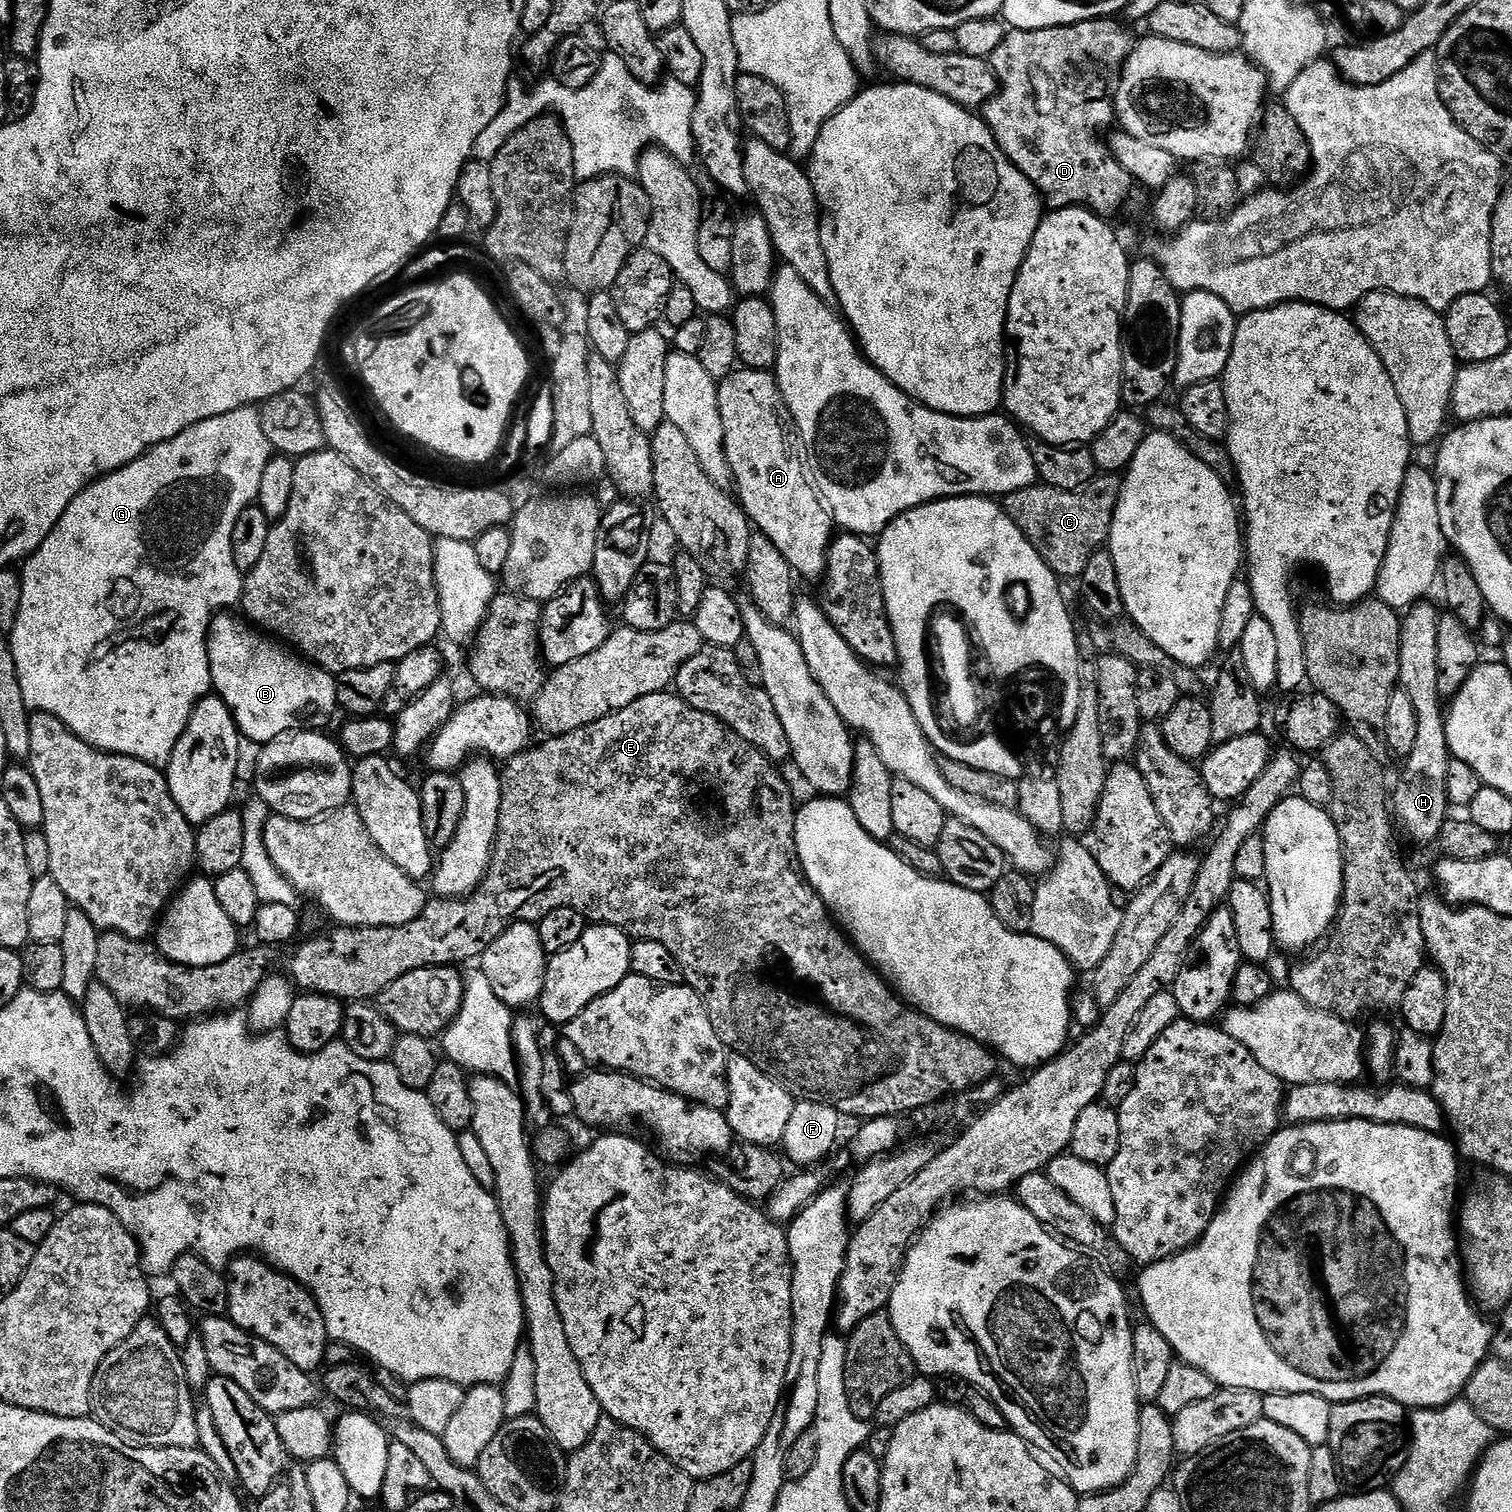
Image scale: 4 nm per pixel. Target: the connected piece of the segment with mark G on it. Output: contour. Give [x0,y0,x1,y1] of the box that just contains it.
[10,407,274,765]

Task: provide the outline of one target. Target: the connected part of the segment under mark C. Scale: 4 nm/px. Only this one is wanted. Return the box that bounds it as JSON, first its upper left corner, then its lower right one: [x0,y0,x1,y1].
[1006,474,1123,578]

